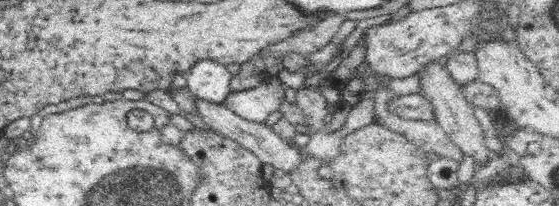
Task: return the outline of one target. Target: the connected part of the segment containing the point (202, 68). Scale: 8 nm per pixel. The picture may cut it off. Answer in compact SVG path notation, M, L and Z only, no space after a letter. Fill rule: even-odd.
M211 60L198 61L185 75L186 87L198 100L219 105L228 97L231 73Z

